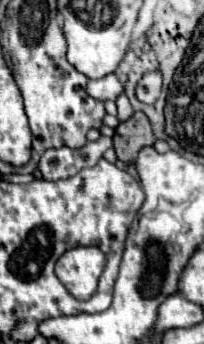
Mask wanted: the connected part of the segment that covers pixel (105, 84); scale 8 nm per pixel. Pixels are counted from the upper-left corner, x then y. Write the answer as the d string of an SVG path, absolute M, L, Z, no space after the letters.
M110 74L110 76L104 76L102 80L88 80L86 92L100 102L116 100L122 94L122 84L114 74Z

